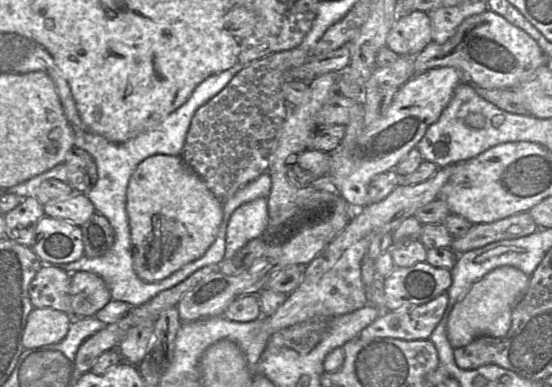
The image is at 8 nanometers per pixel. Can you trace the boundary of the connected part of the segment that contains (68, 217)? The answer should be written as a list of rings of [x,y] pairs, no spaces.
[[[75,192],[69,199],[44,205],[44,215],[81,226],[96,212],[88,196]]]

